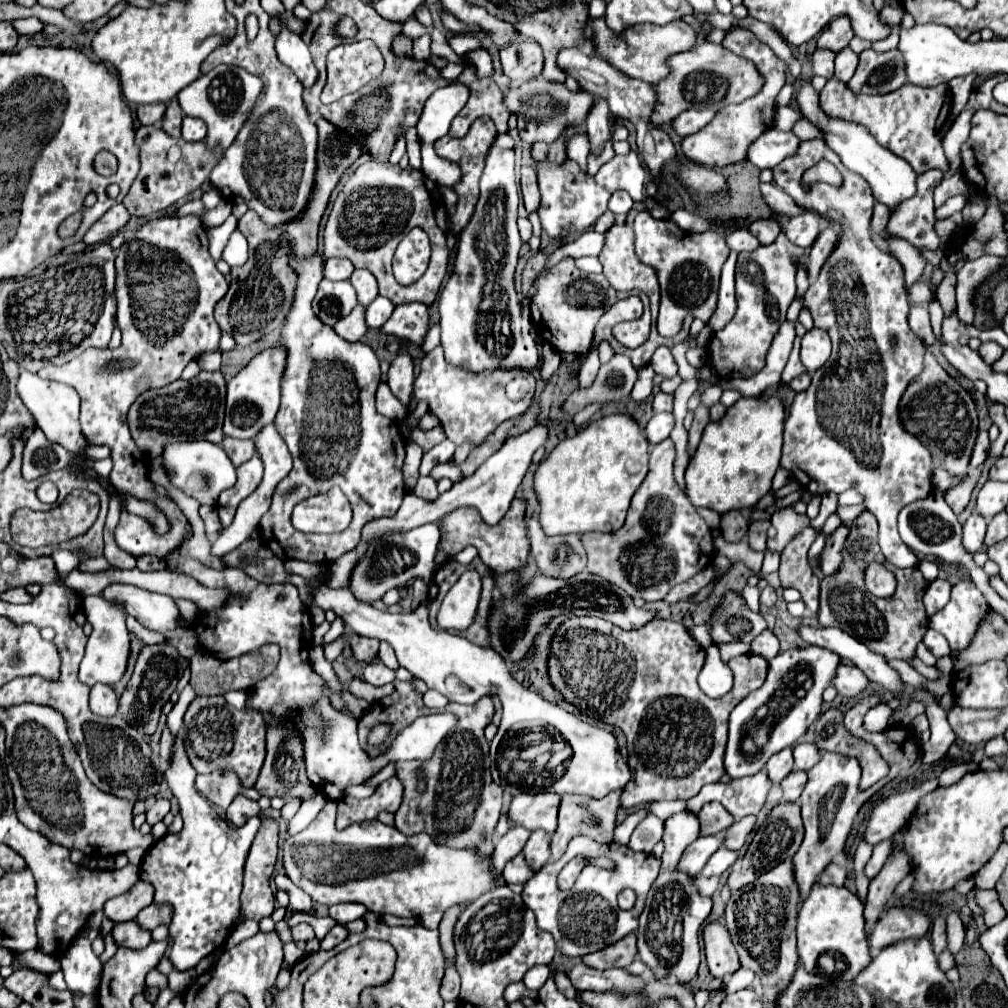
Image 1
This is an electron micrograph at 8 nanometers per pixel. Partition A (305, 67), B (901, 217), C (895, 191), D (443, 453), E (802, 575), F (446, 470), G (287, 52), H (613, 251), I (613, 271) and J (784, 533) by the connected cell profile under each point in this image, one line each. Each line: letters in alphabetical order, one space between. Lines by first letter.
A G
B
C
D
E
F
H I
J

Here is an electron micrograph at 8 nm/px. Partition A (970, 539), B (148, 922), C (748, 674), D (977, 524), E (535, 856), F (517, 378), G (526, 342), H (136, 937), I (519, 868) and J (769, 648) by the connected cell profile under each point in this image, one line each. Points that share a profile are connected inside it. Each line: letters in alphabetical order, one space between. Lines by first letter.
A D
B
C
E
F
G
H
I
J

